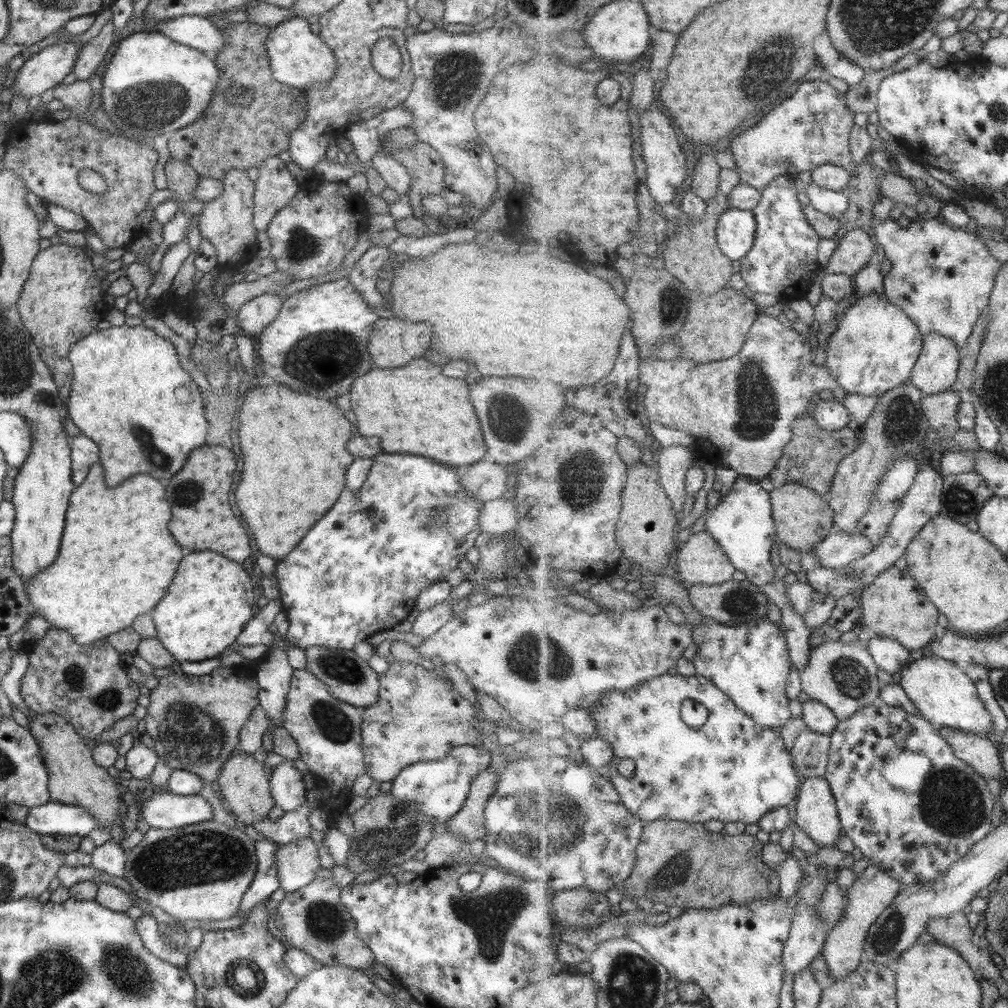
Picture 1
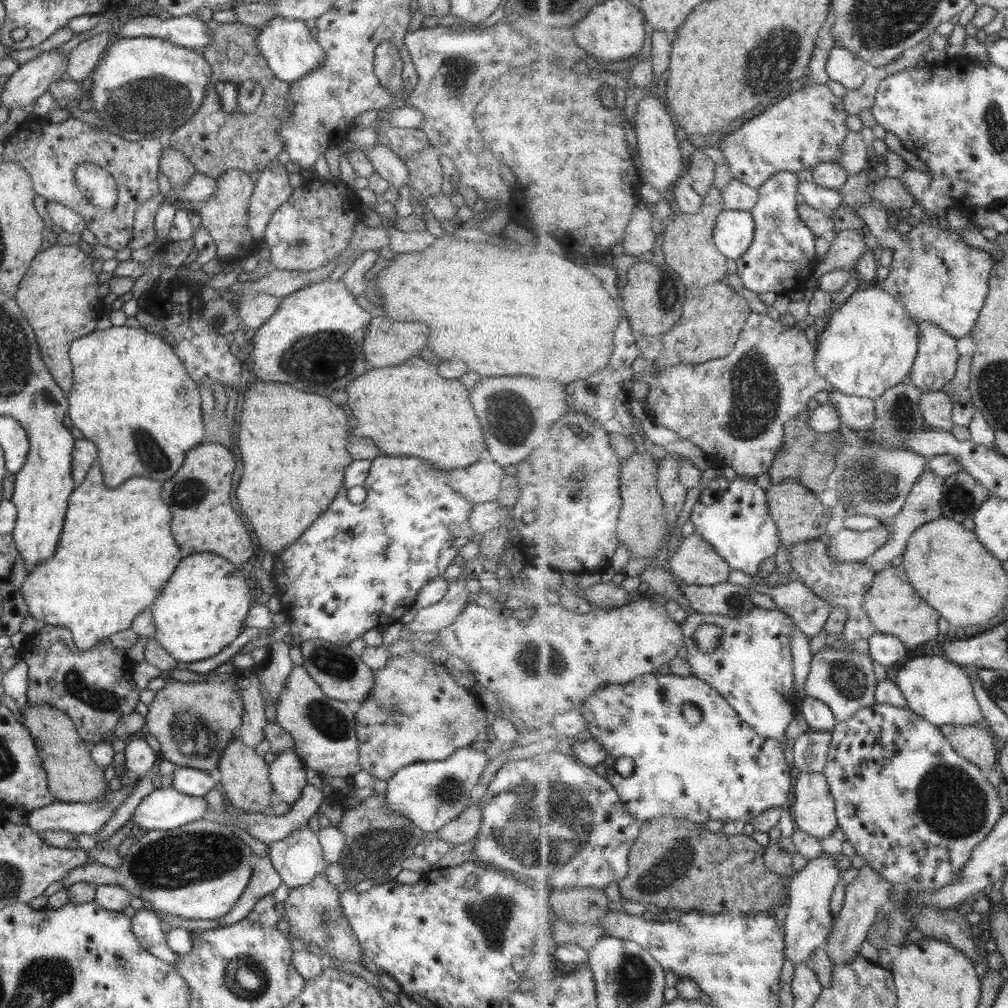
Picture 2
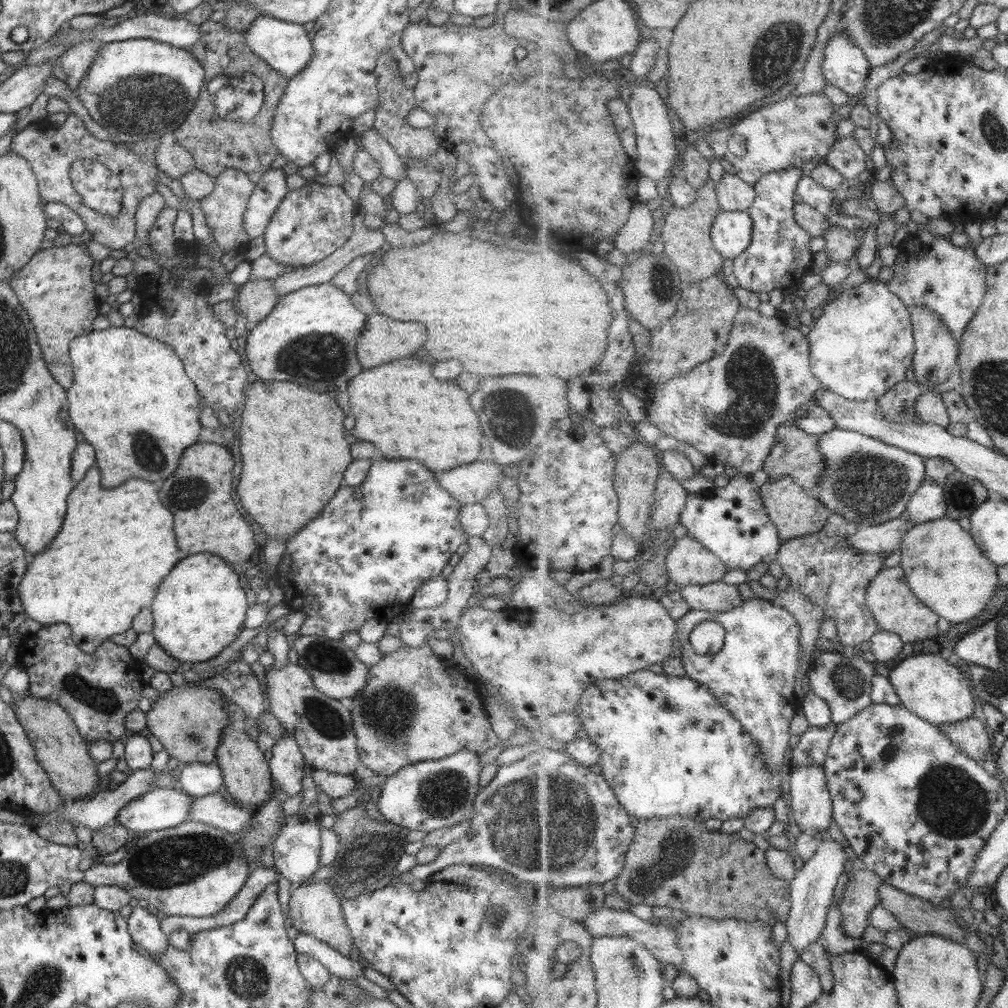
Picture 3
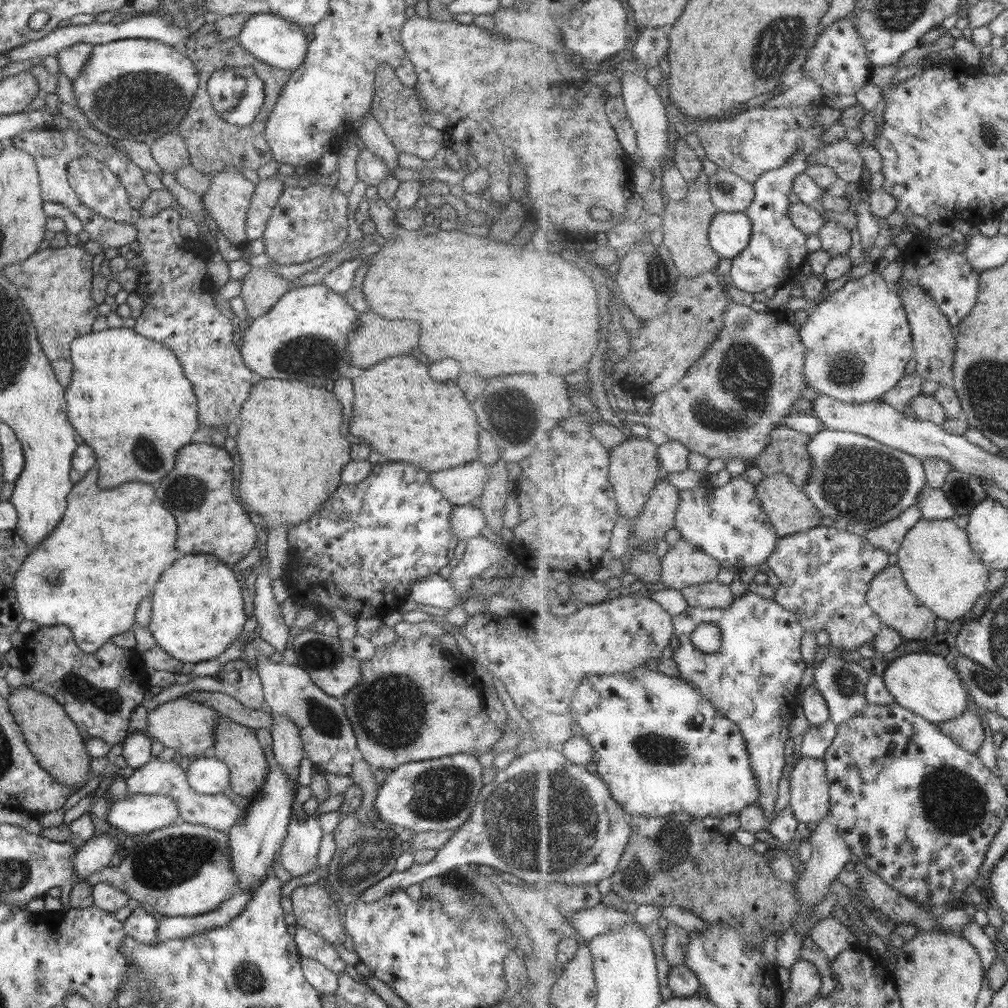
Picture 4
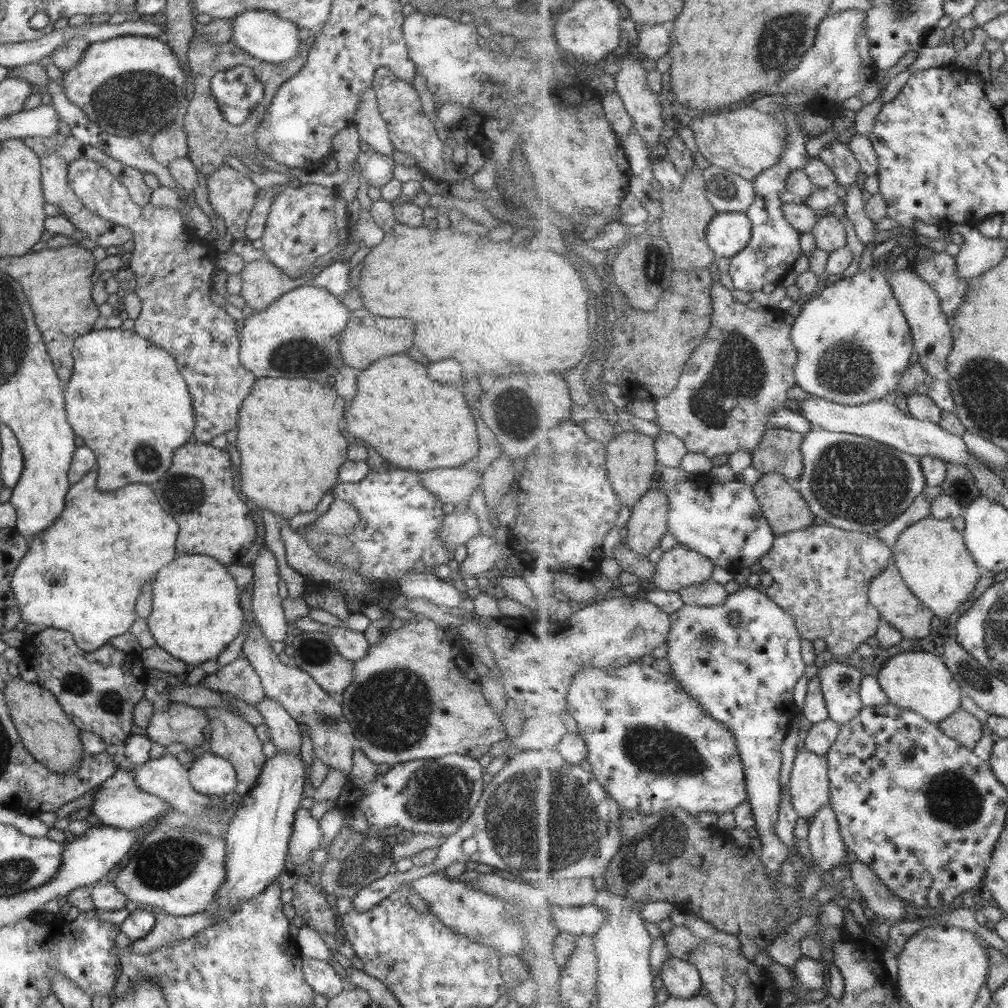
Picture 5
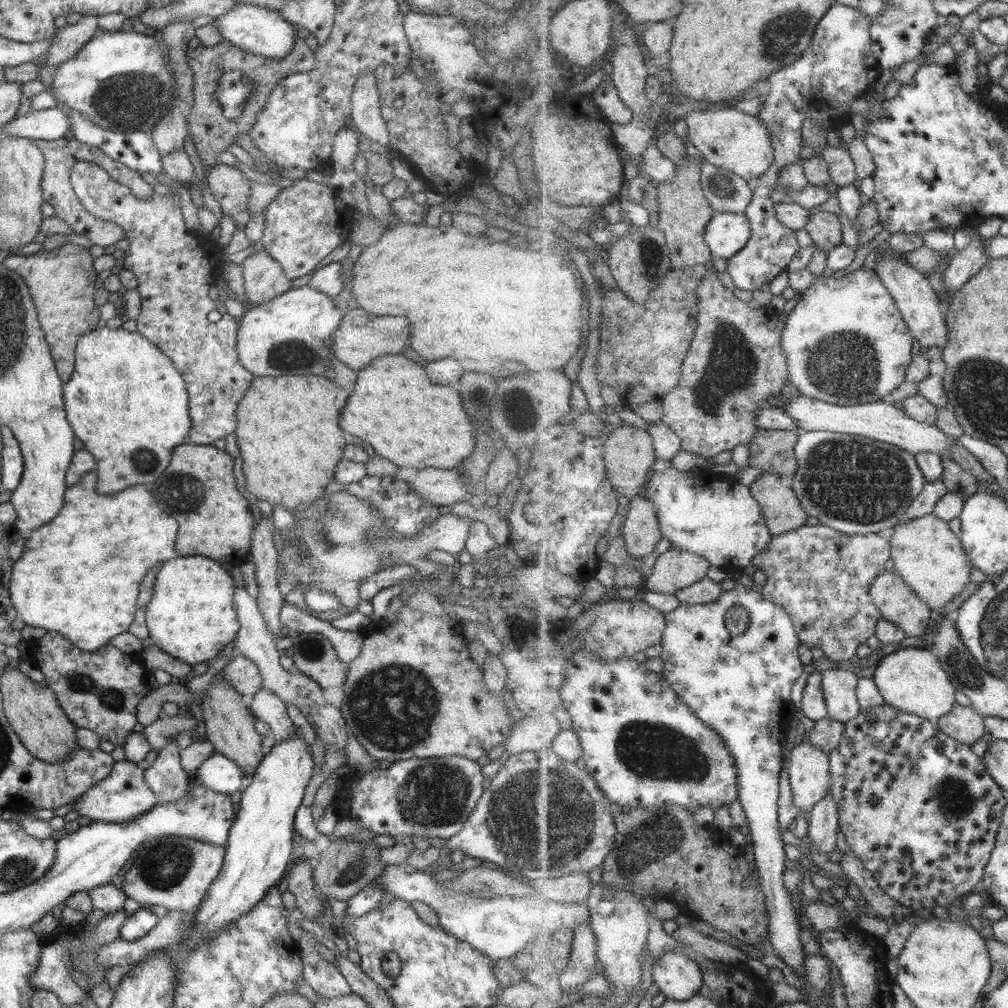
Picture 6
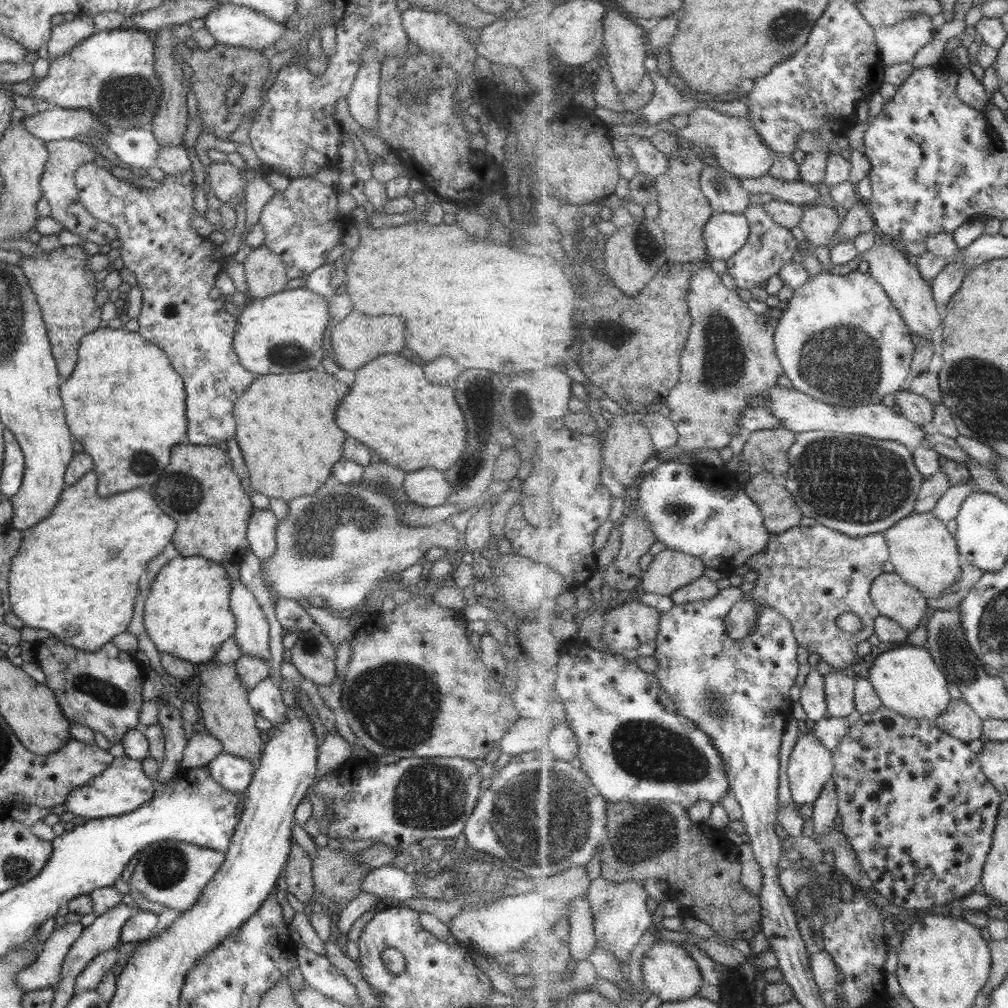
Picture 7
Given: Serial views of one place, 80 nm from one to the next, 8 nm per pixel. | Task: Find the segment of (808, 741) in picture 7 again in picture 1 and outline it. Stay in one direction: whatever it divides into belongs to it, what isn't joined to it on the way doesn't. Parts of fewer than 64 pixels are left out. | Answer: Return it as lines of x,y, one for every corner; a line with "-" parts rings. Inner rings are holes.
825,777
804,779
799,798
792,808
794,824
819,846
826,847
839,840
843,824
837,809
837,798

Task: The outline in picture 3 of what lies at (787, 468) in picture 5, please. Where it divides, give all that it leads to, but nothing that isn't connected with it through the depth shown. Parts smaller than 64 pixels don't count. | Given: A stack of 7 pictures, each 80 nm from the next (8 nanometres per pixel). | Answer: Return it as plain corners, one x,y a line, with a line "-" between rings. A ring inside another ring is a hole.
793,422
781,425
778,428
776,447
765,461
764,472
773,480
783,475
793,477
797,484
814,492
820,483
822,472
826,469
825,453
821,453
821,437
822,434
805,432
805,429

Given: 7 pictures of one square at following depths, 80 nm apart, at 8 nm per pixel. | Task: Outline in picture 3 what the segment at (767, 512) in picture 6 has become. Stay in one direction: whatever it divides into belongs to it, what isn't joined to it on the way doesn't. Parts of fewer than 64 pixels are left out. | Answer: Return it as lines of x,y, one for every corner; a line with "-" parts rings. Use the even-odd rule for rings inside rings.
787,475
768,480
760,487
760,493
764,499
764,505
768,509
768,515
777,525
783,542
811,535
823,528
827,528
827,518
834,513
819,498
815,497
814,492
803,488
803,486
796,483
793,477

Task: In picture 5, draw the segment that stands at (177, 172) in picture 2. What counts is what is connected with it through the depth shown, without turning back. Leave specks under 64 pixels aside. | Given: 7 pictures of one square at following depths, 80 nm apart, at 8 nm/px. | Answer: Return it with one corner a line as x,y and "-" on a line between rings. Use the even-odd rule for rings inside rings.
175,123
157,131
148,145
153,158
163,166
166,166
170,160
188,156
186,134
182,126

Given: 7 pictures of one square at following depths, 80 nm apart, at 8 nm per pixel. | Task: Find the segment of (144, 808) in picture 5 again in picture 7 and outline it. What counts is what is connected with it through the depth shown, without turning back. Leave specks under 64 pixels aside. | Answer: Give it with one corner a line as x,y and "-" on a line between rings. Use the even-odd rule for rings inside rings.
128,756
113,757
109,766
97,776
93,776
83,787
67,793
65,798
65,811
74,817
83,817
86,820
124,816
141,804
149,802
153,796
155,784
145,776
142,764

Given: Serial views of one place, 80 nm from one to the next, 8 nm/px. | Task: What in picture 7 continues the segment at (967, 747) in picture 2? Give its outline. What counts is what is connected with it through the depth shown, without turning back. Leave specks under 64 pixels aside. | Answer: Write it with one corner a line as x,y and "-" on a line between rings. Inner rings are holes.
963,698
953,699
948,710
938,716
934,723
946,733
966,742
984,735
984,720

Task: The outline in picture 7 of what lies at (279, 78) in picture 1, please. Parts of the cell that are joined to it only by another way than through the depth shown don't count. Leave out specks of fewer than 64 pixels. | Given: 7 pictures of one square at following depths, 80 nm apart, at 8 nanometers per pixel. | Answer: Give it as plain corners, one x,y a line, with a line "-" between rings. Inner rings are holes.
233,4
215,5
204,16
203,22
207,32
212,35
218,44
240,47
241,49
249,49
261,53
263,53
263,50
271,50
285,30
285,24
273,22
251,8

